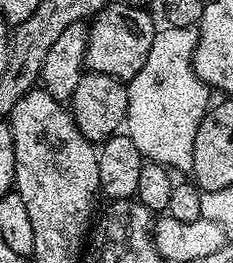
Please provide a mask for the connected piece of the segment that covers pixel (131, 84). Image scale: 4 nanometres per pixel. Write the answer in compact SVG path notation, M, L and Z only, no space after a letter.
M164 27L150 47L150 55L138 75L127 82L128 116L126 133L145 159L168 166L169 170L191 170L194 135L210 108L210 90L192 70L200 30L197 27Z

